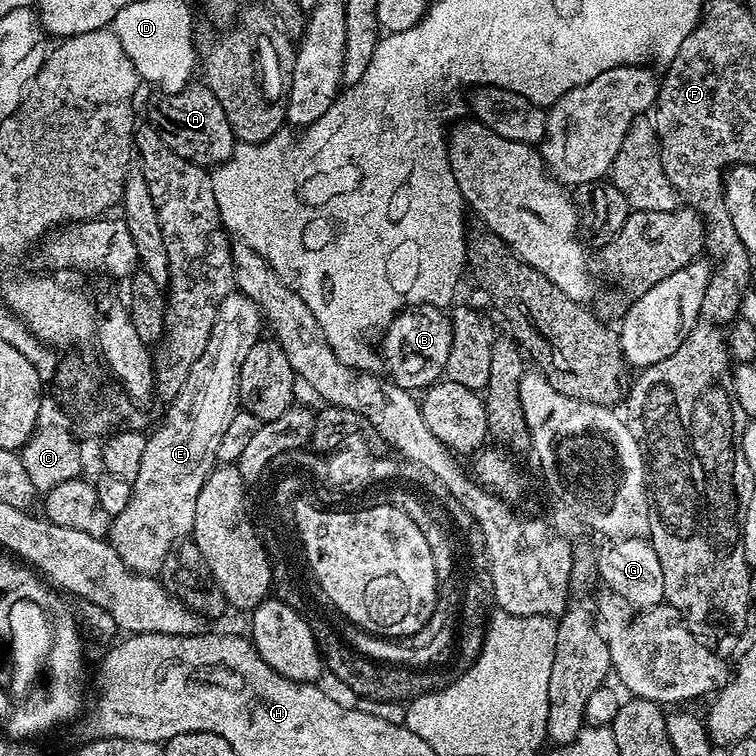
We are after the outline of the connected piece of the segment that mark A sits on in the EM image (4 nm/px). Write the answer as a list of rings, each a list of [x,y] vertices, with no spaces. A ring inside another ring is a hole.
[[[193,82],[180,92],[161,95],[152,112],[151,123],[163,133],[166,146],[182,158],[195,164],[219,166],[232,157],[232,149],[238,141],[232,134],[232,127],[222,110],[218,98],[203,83]]]

